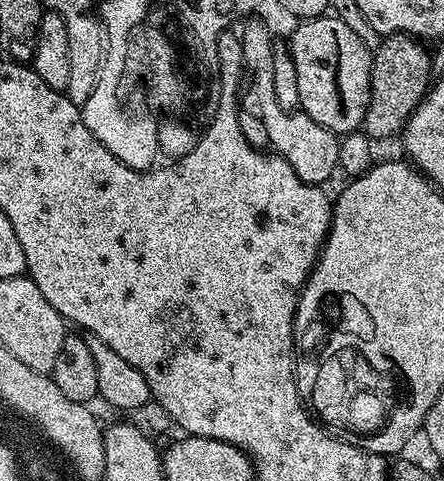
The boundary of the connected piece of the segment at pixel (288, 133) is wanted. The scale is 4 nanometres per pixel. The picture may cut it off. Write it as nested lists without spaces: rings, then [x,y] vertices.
[[[250,19],[239,35],[243,46],[243,58],[247,69],[247,80],[253,83],[253,104],[257,107],[257,116],[265,127],[265,136],[273,143],[272,151],[284,158],[295,170],[295,174],[304,184],[324,185],[325,179],[332,172],[338,171],[339,146],[341,141],[338,133],[319,126],[310,116],[300,110],[289,111],[279,106],[272,85],[272,48],[274,41],[269,40],[269,32],[259,21]]]

